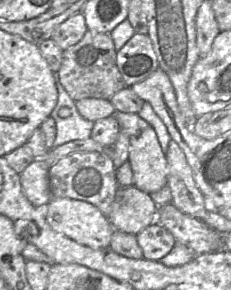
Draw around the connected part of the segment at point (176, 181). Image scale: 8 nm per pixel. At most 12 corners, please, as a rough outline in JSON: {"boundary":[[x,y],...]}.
{"boundary":[[179,145],[165,153],[172,204],[203,219],[208,201]]}

